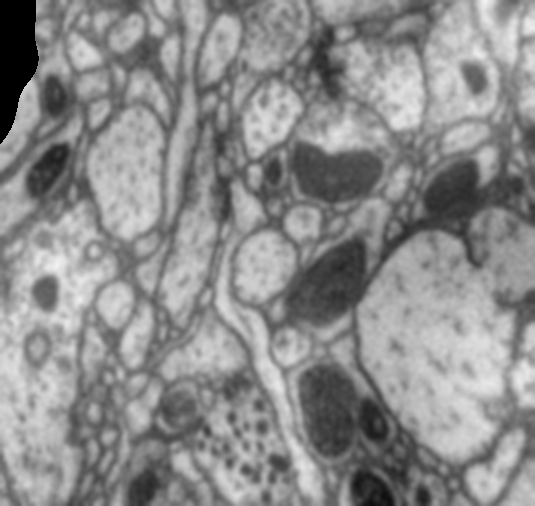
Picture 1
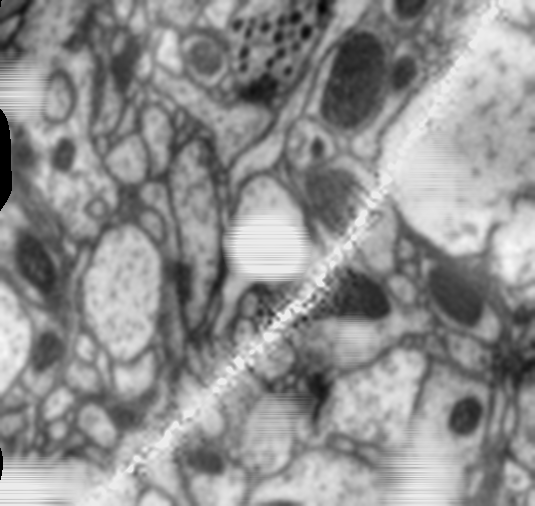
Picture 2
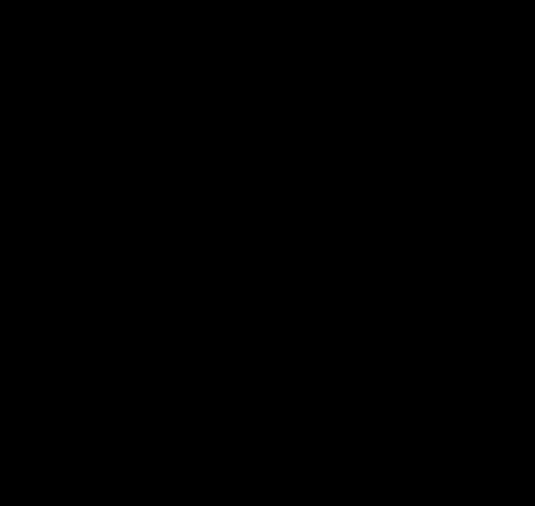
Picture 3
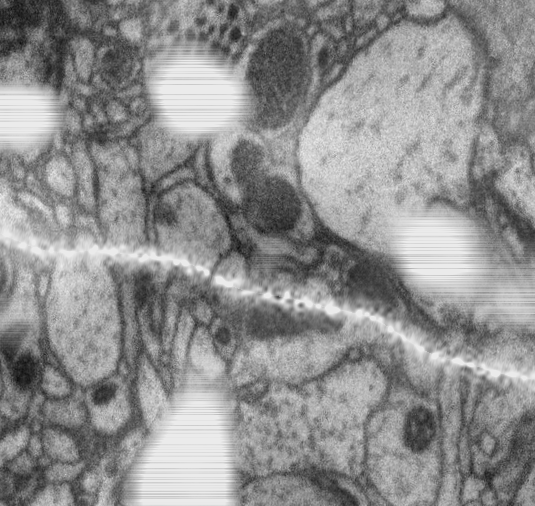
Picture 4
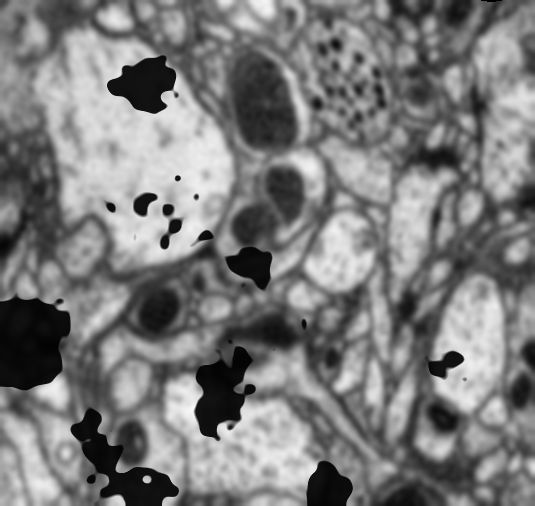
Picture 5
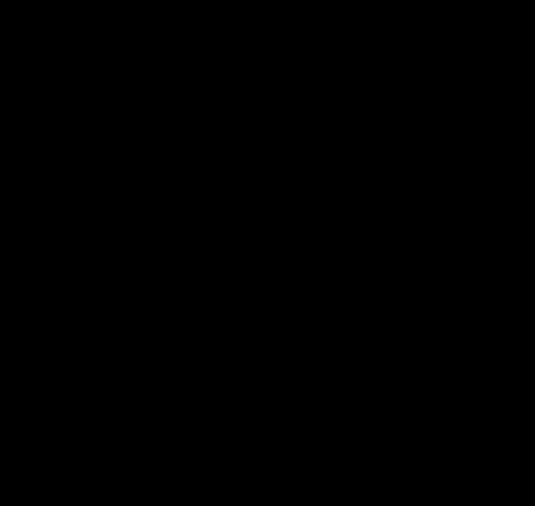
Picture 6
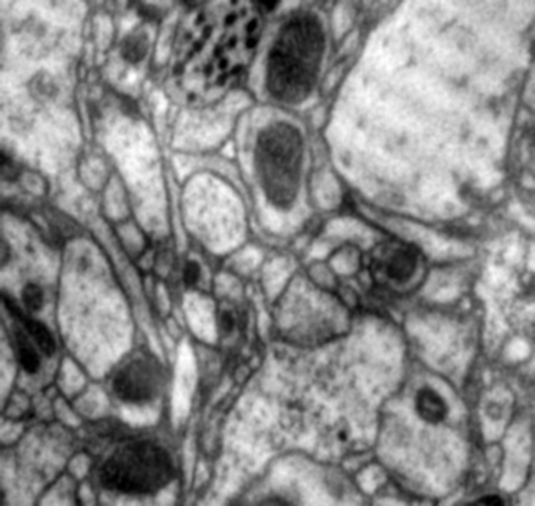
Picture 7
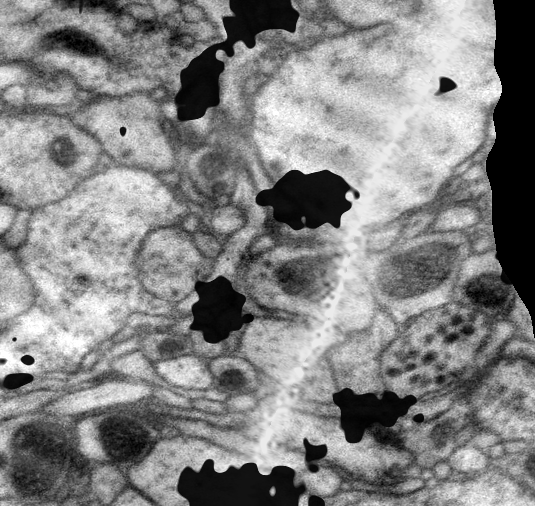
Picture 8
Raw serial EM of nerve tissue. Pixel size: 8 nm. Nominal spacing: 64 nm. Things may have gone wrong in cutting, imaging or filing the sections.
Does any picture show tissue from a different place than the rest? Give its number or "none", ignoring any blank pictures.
none

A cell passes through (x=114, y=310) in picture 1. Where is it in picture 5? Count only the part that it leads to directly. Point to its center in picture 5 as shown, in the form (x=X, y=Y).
(x=472, y=207)

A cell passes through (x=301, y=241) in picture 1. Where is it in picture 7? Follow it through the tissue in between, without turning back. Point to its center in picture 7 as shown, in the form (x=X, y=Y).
(x=250, y=258)

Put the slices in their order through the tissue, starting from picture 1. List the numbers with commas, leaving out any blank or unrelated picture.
1, 2, 4, 5, 7, 8

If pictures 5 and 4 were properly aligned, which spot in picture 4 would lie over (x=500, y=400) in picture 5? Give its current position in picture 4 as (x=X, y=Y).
(x=53, y=377)

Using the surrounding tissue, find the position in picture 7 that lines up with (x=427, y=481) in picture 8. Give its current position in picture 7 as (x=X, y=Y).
(x=85, y=73)

